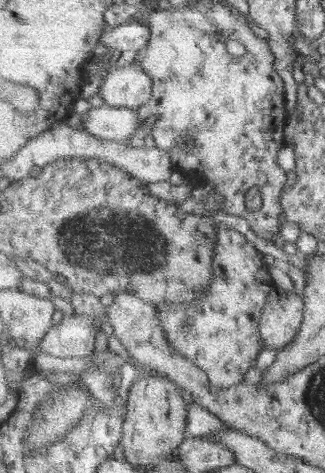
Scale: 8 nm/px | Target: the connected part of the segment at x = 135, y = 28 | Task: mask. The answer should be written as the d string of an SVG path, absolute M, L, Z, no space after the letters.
M130 22L116 27L106 24L102 37L100 37L100 43L115 54L121 53L123 50L137 52L148 47L151 36L152 30L144 24Z

